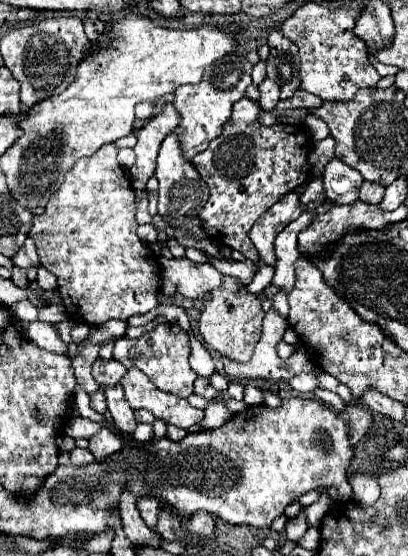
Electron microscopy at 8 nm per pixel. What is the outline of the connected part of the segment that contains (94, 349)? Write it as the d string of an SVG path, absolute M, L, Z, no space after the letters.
M87 344L75 358L73 358L73 372L75 372L75 378L77 378L77 384L91 394L91 390L99 388L95 386L95 380L91 376L91 366L93 362L97 360L99 356L99 350L101 346L99 344Z

